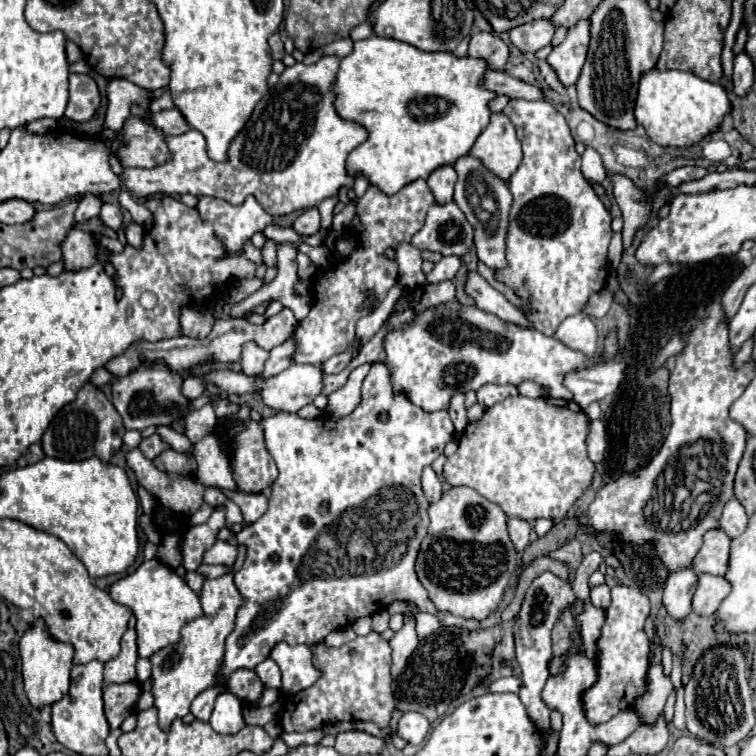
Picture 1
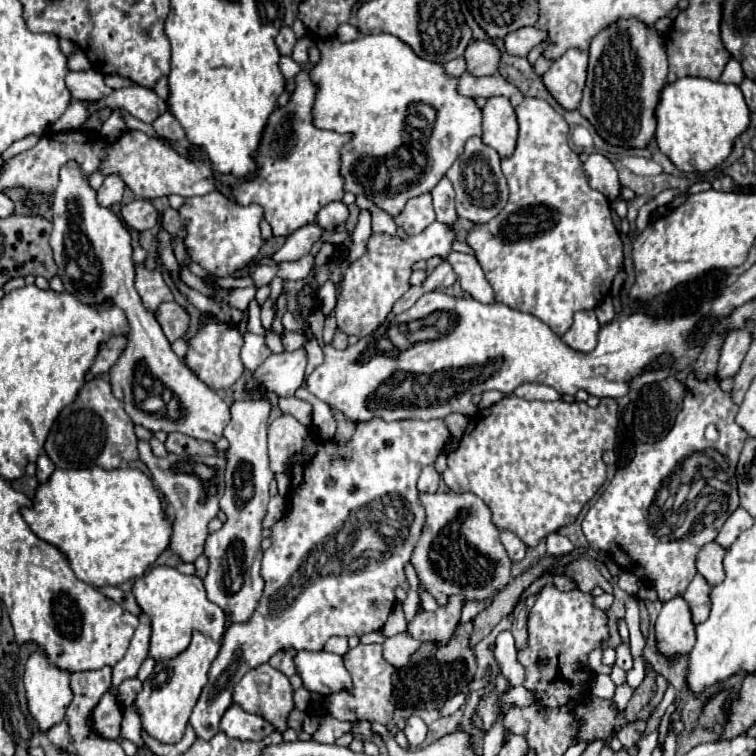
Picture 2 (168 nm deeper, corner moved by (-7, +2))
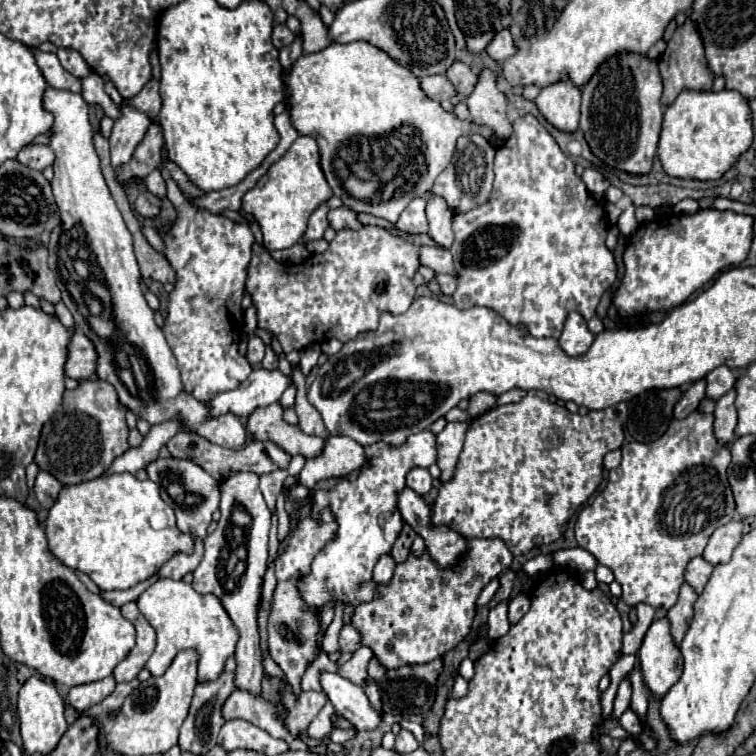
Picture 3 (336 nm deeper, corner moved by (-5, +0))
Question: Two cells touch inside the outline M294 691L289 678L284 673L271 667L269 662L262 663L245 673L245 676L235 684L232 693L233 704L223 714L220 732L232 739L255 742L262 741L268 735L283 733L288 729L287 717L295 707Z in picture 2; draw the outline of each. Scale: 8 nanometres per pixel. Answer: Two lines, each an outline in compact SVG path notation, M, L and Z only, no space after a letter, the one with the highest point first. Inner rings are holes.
M267 662L245 673L245 676L238 680L233 688L232 701L239 705L243 711L263 717L265 721L274 725L277 734L281 734L288 729L287 717L295 707L294 691L289 678Z
M233 703L223 714L220 732L239 741L259 742L268 735L275 734L276 729L260 715L247 713L239 705Z

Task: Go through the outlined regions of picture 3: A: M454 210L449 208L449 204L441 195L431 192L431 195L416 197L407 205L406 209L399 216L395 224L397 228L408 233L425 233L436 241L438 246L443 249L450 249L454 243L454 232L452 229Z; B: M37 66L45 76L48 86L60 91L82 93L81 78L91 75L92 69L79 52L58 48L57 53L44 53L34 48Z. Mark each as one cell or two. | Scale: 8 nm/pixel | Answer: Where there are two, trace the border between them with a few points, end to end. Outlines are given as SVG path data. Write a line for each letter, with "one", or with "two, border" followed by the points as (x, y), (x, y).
A: two, border (425, 197), (425, 215), (428, 222), (427, 232)
B: two, border (56, 54), (60, 64), (67, 71), (80, 78)

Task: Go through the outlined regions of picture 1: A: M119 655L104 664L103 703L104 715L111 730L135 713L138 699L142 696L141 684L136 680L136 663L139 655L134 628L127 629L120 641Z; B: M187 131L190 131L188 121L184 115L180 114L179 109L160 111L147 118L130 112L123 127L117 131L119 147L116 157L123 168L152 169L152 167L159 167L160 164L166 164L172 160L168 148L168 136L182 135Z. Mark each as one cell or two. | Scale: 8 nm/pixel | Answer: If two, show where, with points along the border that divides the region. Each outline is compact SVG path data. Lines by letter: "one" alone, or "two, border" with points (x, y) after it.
A: two, border (135, 680), (120, 682), (105, 684)
B: two, border (150, 115), (150, 119), (168, 135)

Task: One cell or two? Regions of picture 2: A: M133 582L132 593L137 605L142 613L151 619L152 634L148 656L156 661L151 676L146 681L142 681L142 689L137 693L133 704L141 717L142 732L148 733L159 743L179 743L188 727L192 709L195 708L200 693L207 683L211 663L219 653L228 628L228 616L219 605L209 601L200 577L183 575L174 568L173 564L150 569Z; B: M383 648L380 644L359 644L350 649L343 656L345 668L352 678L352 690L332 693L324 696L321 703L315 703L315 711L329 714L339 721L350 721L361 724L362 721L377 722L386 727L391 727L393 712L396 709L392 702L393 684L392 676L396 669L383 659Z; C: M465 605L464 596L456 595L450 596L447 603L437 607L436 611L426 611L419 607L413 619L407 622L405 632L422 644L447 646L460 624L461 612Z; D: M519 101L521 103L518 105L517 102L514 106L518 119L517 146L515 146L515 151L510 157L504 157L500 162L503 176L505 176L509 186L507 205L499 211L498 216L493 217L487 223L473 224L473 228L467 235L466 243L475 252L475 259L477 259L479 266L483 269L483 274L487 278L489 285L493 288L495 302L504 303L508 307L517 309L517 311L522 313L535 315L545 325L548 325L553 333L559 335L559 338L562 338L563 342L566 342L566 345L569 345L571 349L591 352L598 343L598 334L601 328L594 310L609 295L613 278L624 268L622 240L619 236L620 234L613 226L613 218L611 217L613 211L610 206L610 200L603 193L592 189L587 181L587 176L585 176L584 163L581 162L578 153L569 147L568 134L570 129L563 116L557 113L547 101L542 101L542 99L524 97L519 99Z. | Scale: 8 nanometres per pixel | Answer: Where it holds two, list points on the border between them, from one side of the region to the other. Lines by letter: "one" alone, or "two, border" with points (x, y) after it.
A: two, border (221, 642), (197, 631), (188, 645), (173, 658), (156, 661)
B: one
C: one
D: two, border (593, 310), (579, 310), (573, 316), (570, 327), (562, 337)

